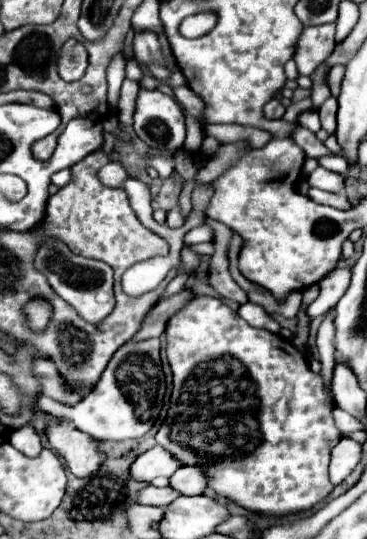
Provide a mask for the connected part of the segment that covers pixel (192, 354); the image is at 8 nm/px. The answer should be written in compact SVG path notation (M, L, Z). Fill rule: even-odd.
M195 296L191 300L191 304L187 304L187 308L179 310L169 322L167 322L167 360L169 366L173 370L173 394L171 394L171 408L169 414L163 422L163 428L157 432L155 440L169 450L179 462L181 466L197 466L207 474L207 488L213 490L217 496L223 496L225 500L237 504L239 508L247 510L251 516L289 516L289 514L299 514L305 512L309 508L313 508L315 504L319 504L331 490L333 484L329 482L329 474L327 474L327 466L329 466L329 454L333 450L333 446L341 440L339 430L335 428L333 416L331 416L331 408L333 402L329 400L325 388L323 388L323 380L319 374L311 372L305 356L285 338L263 330L263 328L253 328L249 326L243 318L239 318L237 312L233 312L227 304L223 304L219 298L213 296ZM189 412L203 412L197 418L189 420Z

